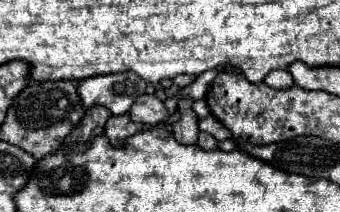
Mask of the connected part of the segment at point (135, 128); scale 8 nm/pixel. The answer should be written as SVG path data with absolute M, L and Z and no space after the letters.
M128 113L126 115L118 115L118 117L110 117L108 123L106 123L106 129L104 129L106 137L110 139L110 143L116 143L116 147L124 145L128 137L132 137L132 135L136 135L140 131L142 131L142 125L140 123L132 123Z

